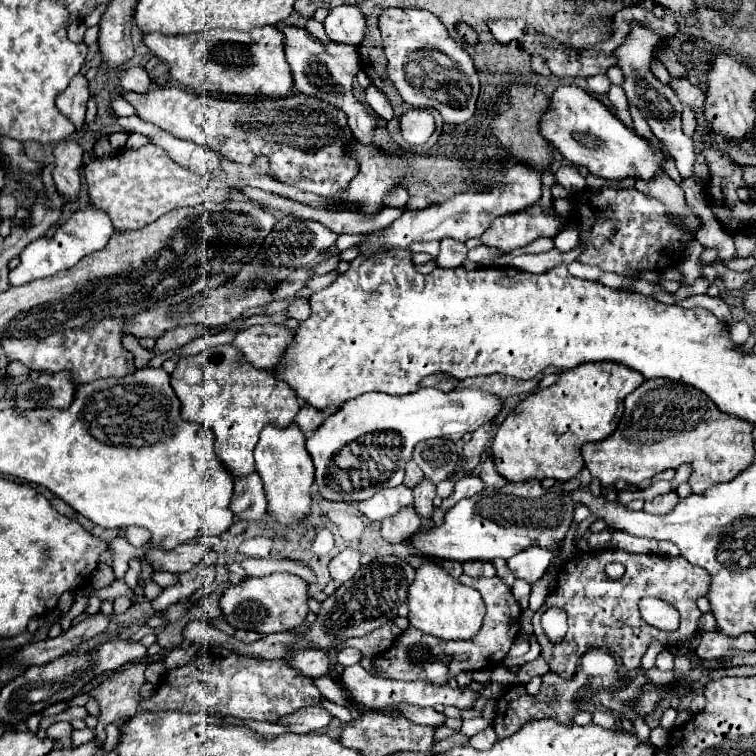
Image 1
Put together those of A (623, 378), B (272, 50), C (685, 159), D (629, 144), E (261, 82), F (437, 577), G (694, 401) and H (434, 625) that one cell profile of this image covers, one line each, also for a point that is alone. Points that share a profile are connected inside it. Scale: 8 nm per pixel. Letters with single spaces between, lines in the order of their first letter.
A
B E
C
D
F H
G

